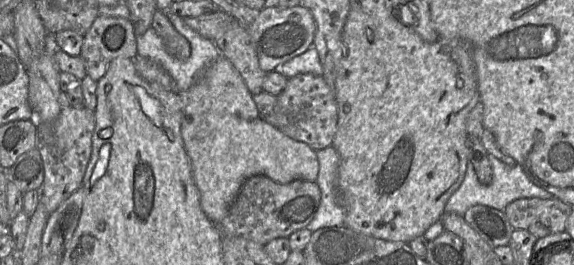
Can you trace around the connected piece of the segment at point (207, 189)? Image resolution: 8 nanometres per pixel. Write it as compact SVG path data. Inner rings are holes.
M220 55L184 94L181 135L199 191L200 206L213 224L224 219L244 182L254 175L263 175L281 184L294 180L316 182L319 172L316 151L264 121L242 76L227 58Z

